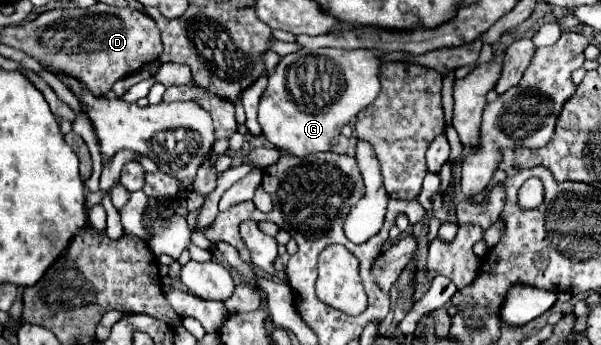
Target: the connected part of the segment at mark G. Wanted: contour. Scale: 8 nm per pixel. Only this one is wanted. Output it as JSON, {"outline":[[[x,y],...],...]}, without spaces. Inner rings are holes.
{"outline":[[[366,49],[296,51],[282,57],[276,71],[268,77],[268,89],[260,101],[258,123],[264,137],[280,153],[294,157],[332,151],[340,129],[380,93],[380,79],[376,77],[378,69],[380,59]]]}

